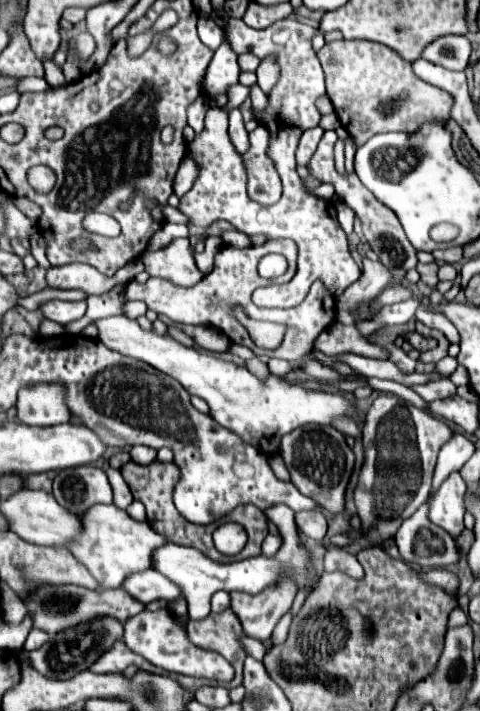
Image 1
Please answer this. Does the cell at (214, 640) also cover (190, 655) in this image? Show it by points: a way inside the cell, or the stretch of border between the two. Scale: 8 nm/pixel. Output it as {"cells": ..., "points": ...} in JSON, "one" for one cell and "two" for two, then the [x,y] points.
{"cells":"two","points":[[188,634],[188,638],[198,648],[221,654],[234,667],[235,674],[232,680],[222,683]]}

